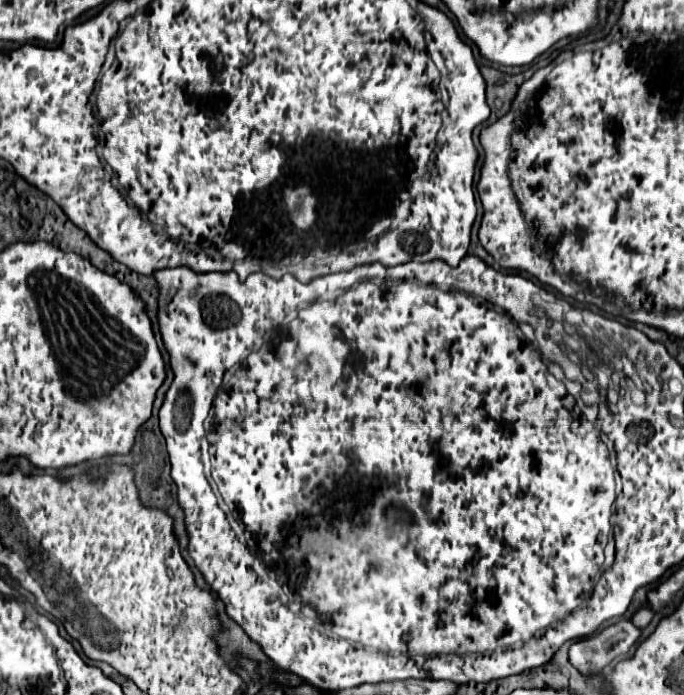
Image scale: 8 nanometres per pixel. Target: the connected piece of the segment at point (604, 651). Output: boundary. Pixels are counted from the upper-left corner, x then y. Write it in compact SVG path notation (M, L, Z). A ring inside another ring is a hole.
M629 620L617 622L595 636L575 642L569 650L569 662L583 676L597 674L607 664L611 664L613 658L627 654L639 638L641 638L641 628L637 628L633 622Z

